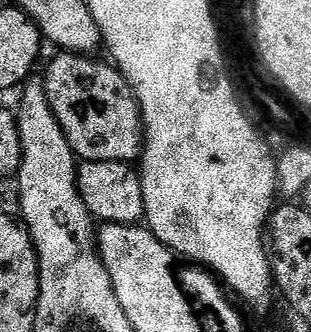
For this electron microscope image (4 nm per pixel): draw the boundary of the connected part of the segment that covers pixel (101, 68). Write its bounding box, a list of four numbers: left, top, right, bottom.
[41,52,141,163]

